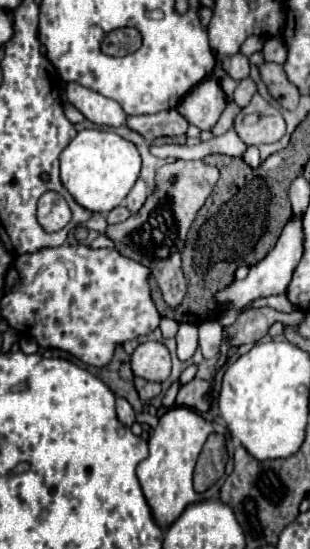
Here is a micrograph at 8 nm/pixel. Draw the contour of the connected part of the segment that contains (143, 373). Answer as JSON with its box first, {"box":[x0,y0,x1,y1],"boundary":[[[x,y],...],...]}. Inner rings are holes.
{"box":[132,341,170,381],"boundary":[[[158,341],[142,343],[132,353],[132,371],[134,375],[146,381],[166,381],[170,375],[170,353]]]}

